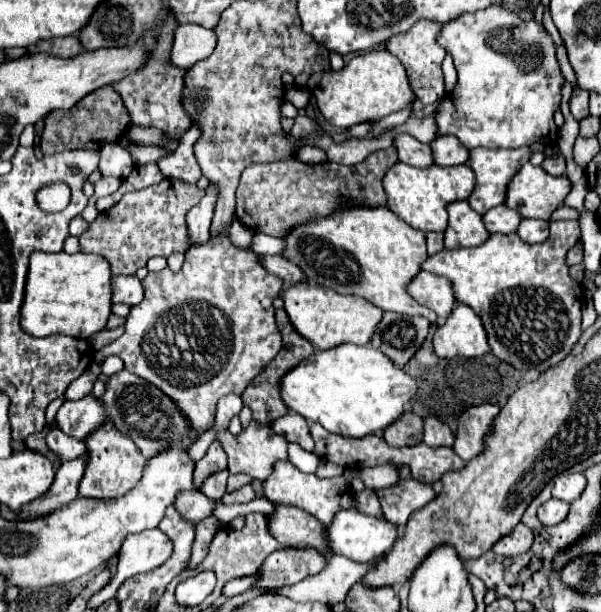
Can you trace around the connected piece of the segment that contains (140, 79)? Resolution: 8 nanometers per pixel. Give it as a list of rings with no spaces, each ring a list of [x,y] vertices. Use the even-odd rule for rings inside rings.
[[[172,16],[166,18],[162,36],[158,36],[158,46],[152,52],[152,60],[138,74],[132,74],[132,76],[112,84],[120,92],[120,96],[124,100],[124,106],[130,112],[130,120],[132,120],[130,124],[156,126],[172,138],[180,138],[192,126],[192,120],[188,118],[188,114],[184,112],[184,108],[180,104],[182,88],[184,88],[182,76],[184,76],[186,70],[180,70],[180,68],[170,64],[170,48],[172,48],[172,38],[174,38],[174,28],[176,26],[178,24],[172,20]]]

